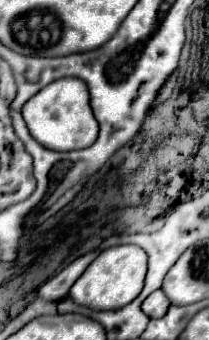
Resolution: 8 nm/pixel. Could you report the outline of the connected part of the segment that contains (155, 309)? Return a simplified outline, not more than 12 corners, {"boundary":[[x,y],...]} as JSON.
{"boundary":[[162,289],[144,299],[142,311],[152,319],[166,315],[170,301]]}

